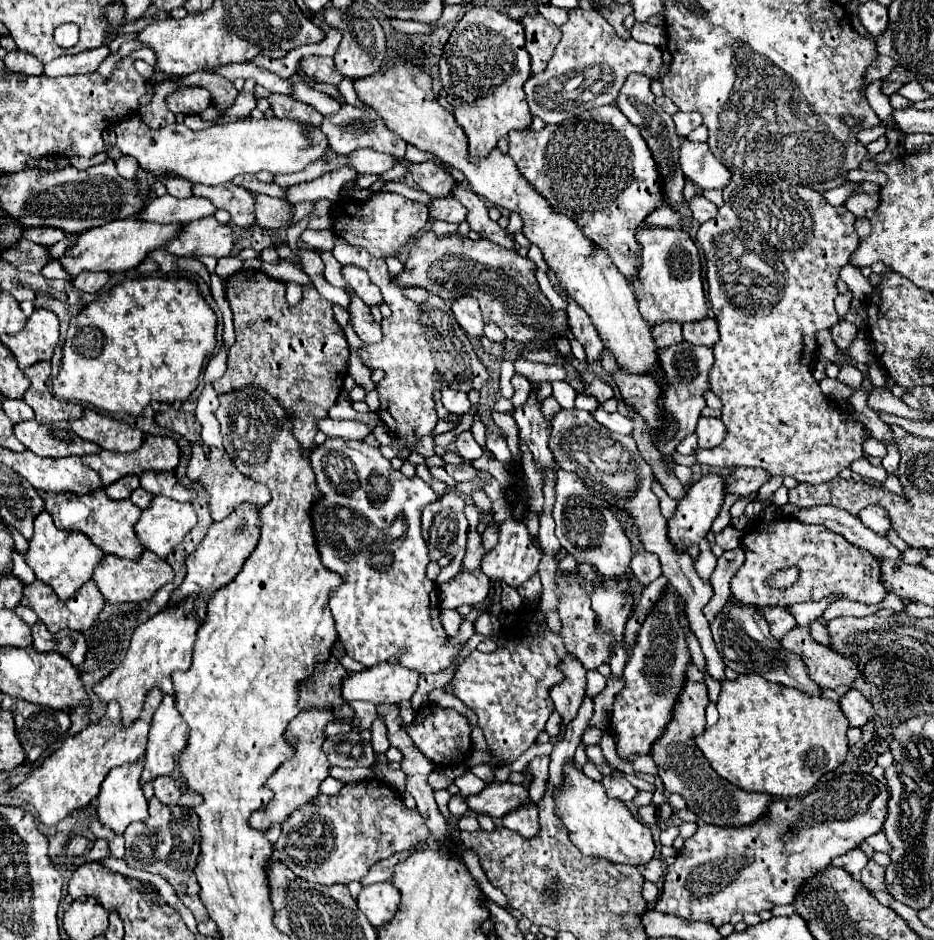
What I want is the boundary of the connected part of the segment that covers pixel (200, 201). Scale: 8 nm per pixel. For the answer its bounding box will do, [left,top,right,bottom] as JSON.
[136,194,216,224]

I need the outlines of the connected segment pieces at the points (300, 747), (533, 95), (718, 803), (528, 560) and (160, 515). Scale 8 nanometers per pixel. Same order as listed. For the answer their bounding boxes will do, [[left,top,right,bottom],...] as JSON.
[[250,708,336,832],[524,8,662,124],[652,680,776,828],[482,520,540,586],[136,496,196,558]]

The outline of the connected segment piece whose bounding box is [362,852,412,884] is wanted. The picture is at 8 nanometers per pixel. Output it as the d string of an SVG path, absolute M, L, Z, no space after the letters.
M396 852L392 858L386 858L382 862L378 862L376 866L370 868L368 876L362 880L362 884L376 884L376 882L386 882L392 878L392 870L396 868L398 862L406 860L412 852Z

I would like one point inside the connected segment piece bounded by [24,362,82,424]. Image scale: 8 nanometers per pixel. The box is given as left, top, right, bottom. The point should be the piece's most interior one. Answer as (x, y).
(47, 409)

